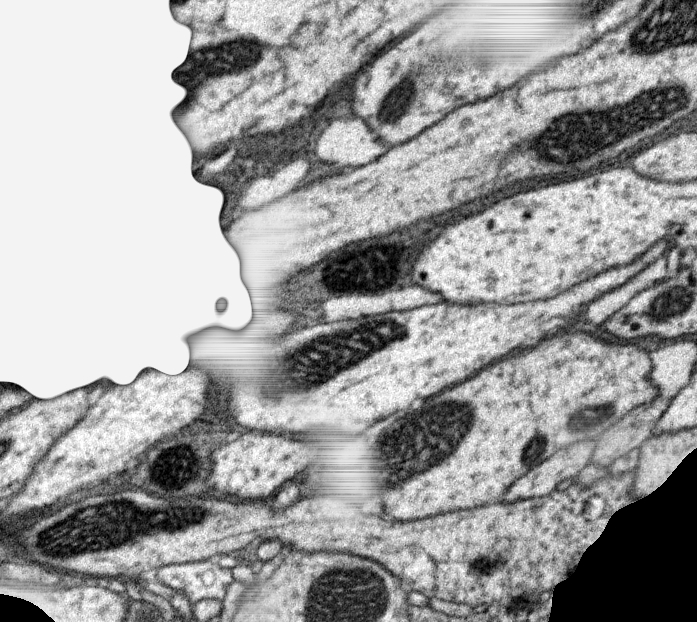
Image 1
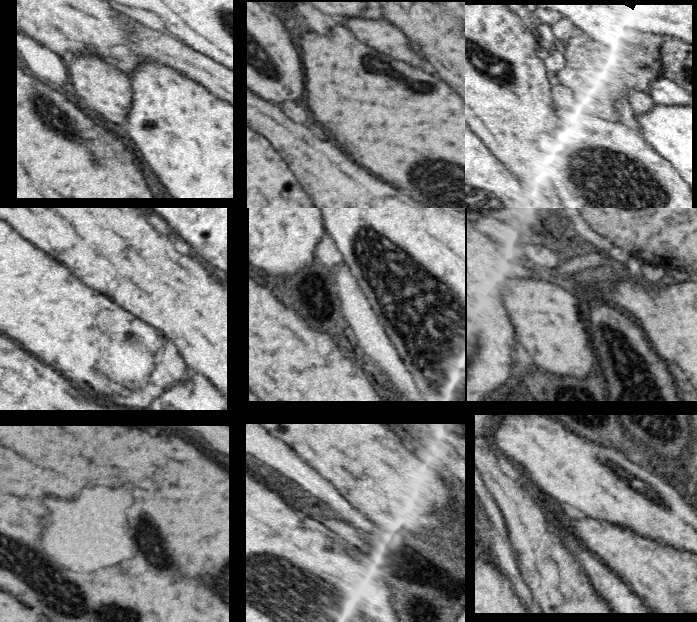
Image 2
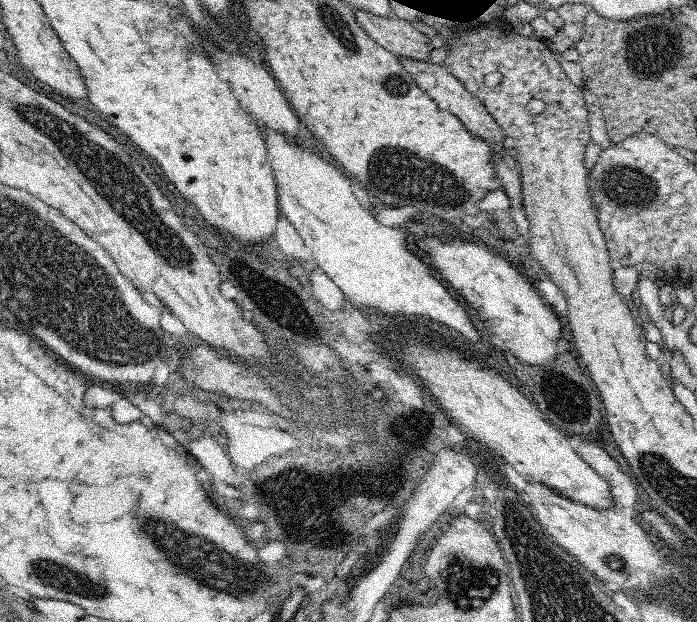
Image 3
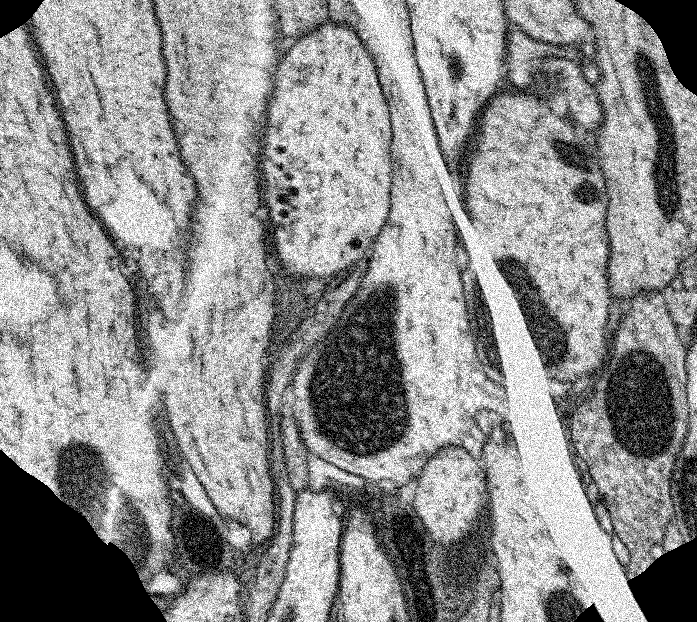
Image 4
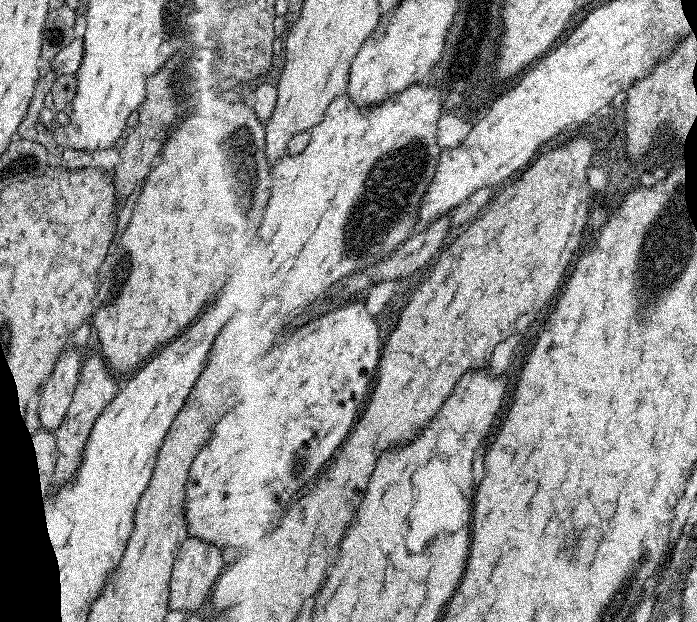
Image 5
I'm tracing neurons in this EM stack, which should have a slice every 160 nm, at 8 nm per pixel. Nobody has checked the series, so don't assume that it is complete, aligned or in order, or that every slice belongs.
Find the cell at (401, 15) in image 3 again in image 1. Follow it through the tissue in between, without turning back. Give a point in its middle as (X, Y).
(665, 463)

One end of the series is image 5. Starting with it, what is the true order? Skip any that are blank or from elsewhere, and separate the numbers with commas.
5, 4, 2, 1, 3

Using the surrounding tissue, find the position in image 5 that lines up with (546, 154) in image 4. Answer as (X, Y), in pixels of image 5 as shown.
(122, 323)

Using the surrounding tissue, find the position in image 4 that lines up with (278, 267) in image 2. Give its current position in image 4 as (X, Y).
(300, 232)

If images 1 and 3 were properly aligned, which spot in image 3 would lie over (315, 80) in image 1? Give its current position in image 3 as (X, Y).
(149, 441)

